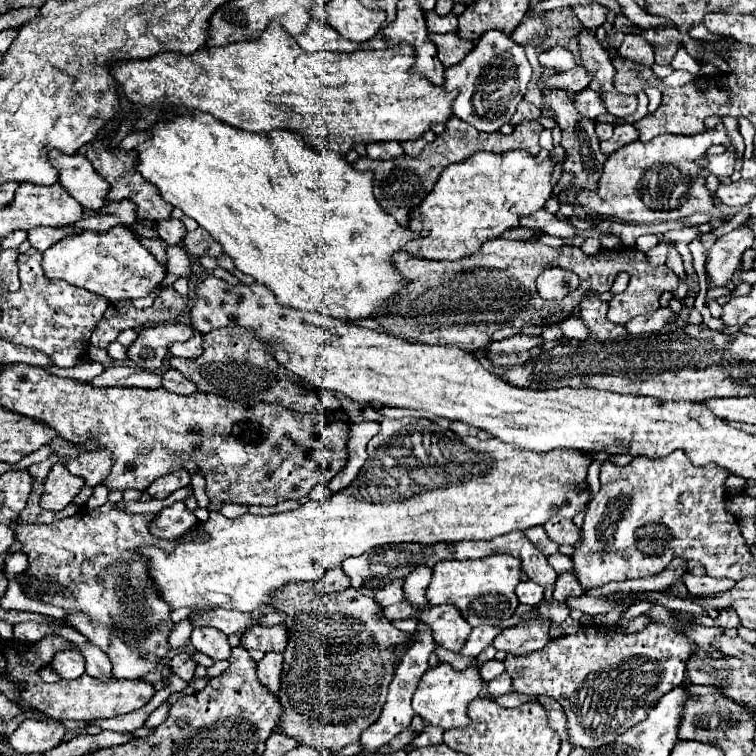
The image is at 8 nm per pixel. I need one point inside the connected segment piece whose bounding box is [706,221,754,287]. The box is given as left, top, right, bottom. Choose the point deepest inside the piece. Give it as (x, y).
(724, 257)

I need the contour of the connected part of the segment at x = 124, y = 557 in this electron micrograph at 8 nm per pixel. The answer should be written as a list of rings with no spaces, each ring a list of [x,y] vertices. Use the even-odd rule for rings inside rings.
[[[104,503],[98,509],[84,507],[76,515],[50,525],[20,521],[10,525],[14,539],[20,541],[22,553],[28,557],[28,569],[24,573],[34,577],[38,589],[46,585],[46,597],[38,601],[62,607],[66,611],[66,623],[108,655],[112,675],[118,679],[146,677],[168,655],[168,637],[174,627],[170,605],[154,593],[154,585],[146,577],[146,561],[138,557],[138,547],[158,545],[170,553],[182,541],[194,541],[194,537],[206,541],[200,523],[180,539],[154,537],[150,533],[154,519],[154,513],[132,515],[116,509],[112,503]]]

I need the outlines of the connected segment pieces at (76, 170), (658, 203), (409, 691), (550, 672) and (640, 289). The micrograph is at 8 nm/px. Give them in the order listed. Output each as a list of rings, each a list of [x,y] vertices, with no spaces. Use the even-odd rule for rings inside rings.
[[[50,151],[50,165],[60,173],[60,185],[76,199],[82,203],[84,209],[100,211],[106,207],[106,193],[110,185],[94,171],[90,161],[80,155],[64,155],[58,151]]]
[[[724,125],[706,129],[698,135],[658,135],[652,141],[634,141],[608,155],[604,163],[598,189],[594,193],[576,193],[578,203],[594,217],[614,217],[624,223],[662,223],[680,219],[696,211],[710,211],[712,199],[704,187],[704,179],[696,179],[696,159],[704,157],[710,145],[724,145],[726,153],[708,157],[708,169],[718,177],[730,177],[734,173],[736,157]]]
[[[418,625],[418,637],[414,641],[414,645],[410,647],[410,651],[406,653],[406,657],[402,657],[398,669],[396,669],[396,675],[390,683],[390,689],[388,689],[388,701],[384,703],[384,709],[378,717],[378,721],[374,725],[370,725],[362,735],[360,735],[360,745],[362,745],[362,753],[374,753],[376,749],[380,749],[382,745],[386,745],[390,739],[394,739],[400,731],[404,731],[412,717],[414,717],[414,711],[410,707],[410,699],[416,691],[416,685],[420,681],[420,677],[424,675],[424,671],[428,669],[428,655],[436,649],[434,645],[434,639],[432,639],[432,631],[428,625]]]
[[[652,605],[646,613],[650,623],[638,633],[618,633],[616,627],[606,625],[582,625],[576,633],[550,639],[546,649],[526,653],[526,657],[506,655],[506,673],[512,677],[516,693],[550,695],[564,707],[572,745],[598,749],[644,721],[650,707],[684,681],[686,657],[696,643],[680,629],[698,623],[682,621],[676,613],[664,605]]]
[[[626,249],[626,251],[618,251],[614,257],[612,257],[612,267],[616,273],[620,273],[622,265],[622,271],[626,271],[630,275],[630,283],[628,283],[628,289],[620,295],[614,295],[612,301],[610,301],[610,311],[608,311],[608,319],[612,323],[628,323],[632,317],[636,315],[650,315],[654,313],[658,307],[660,307],[660,295],[664,291],[676,291],[678,287],[678,275],[674,271],[670,271],[666,265],[654,269],[648,265],[648,259],[644,253],[636,251],[636,249]]]

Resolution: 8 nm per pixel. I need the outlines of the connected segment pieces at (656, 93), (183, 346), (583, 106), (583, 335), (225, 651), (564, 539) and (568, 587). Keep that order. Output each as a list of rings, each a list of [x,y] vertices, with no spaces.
[[[647,86],[644,89],[644,92],[647,94],[649,99],[648,114],[652,114],[661,103],[661,93],[657,88],[651,86]]]
[[[196,333],[190,341],[186,343],[174,343],[170,347],[170,353],[174,357],[186,357],[186,359],[194,359],[198,357],[198,353],[202,353],[202,335]]]
[[[590,87],[582,89],[582,93],[578,93],[578,95],[574,97],[574,101],[576,101],[578,111],[580,111],[584,117],[588,117],[588,119],[596,119],[596,117],[600,117],[600,115],[606,113],[606,105],[602,105],[600,93],[592,91]]]
[[[570,316],[559,323],[559,327],[563,332],[563,335],[569,339],[578,339],[584,341],[588,337],[590,331],[579,318]]]
[[[204,625],[202,629],[194,629],[190,641],[192,641],[192,645],[194,645],[196,651],[206,653],[214,661],[230,657],[228,637],[224,633],[218,633],[218,629],[214,629],[214,627]]]
[[[552,517],[548,523],[544,523],[544,529],[546,529],[548,537],[552,541],[556,541],[558,545],[564,545],[564,543],[576,545],[580,541],[580,529],[572,523],[572,519]]]
[[[574,571],[558,575],[556,587],[554,587],[554,599],[556,599],[556,601],[564,601],[564,599],[570,597],[570,595],[578,597],[578,595],[582,595],[582,593],[584,593],[584,589],[582,589],[582,585],[580,585],[580,581],[578,581],[578,577],[576,577]]]

